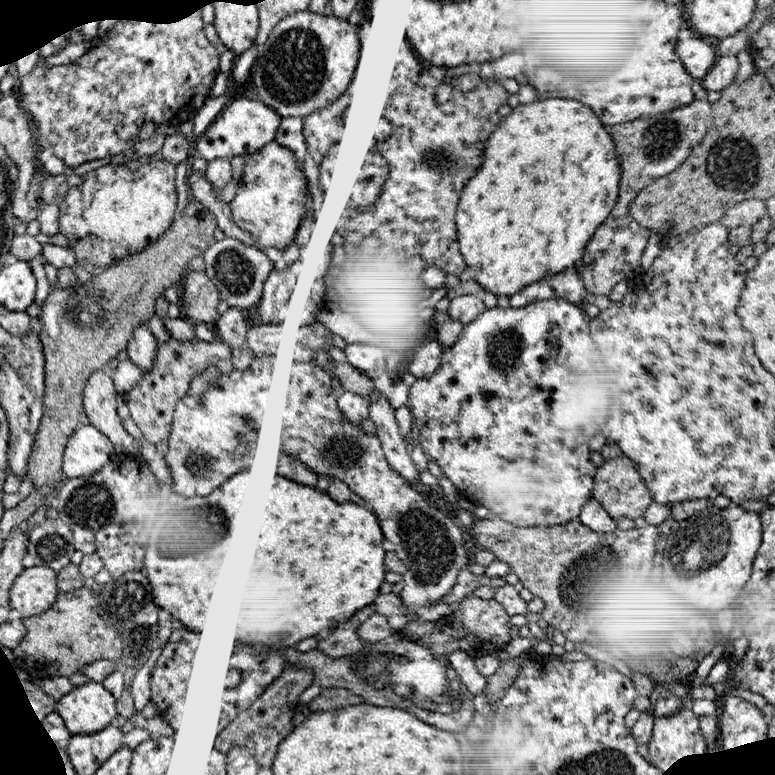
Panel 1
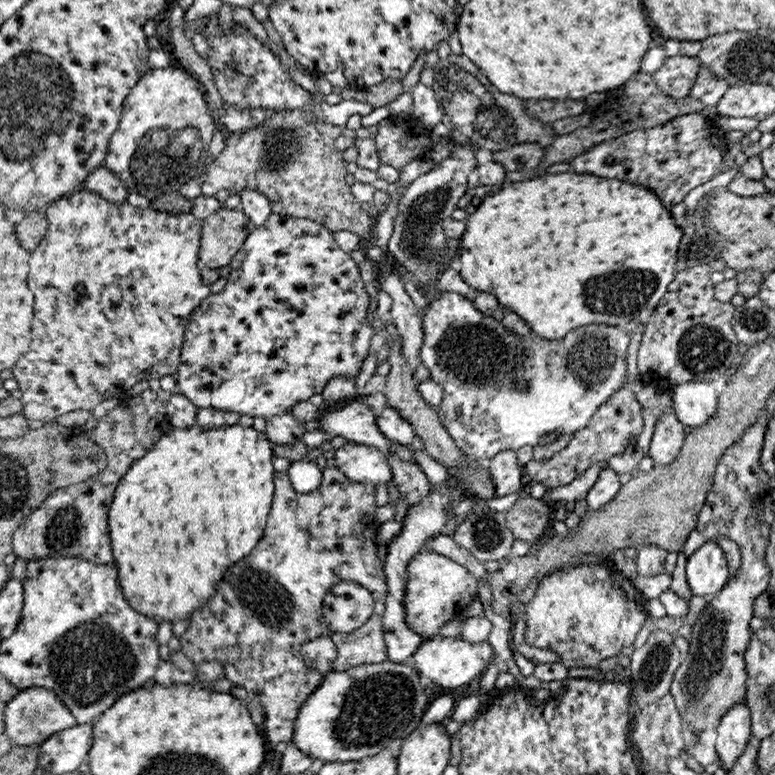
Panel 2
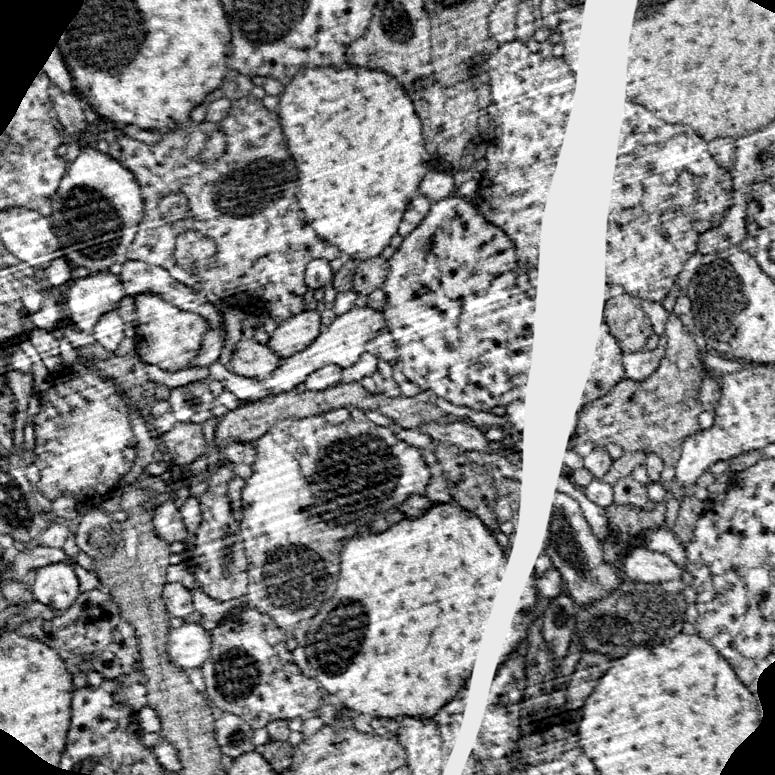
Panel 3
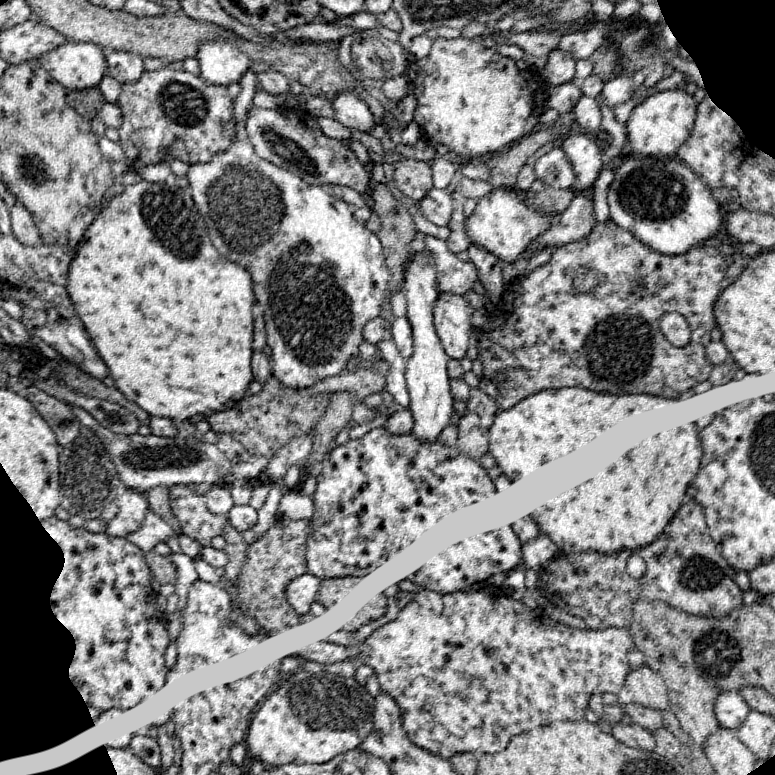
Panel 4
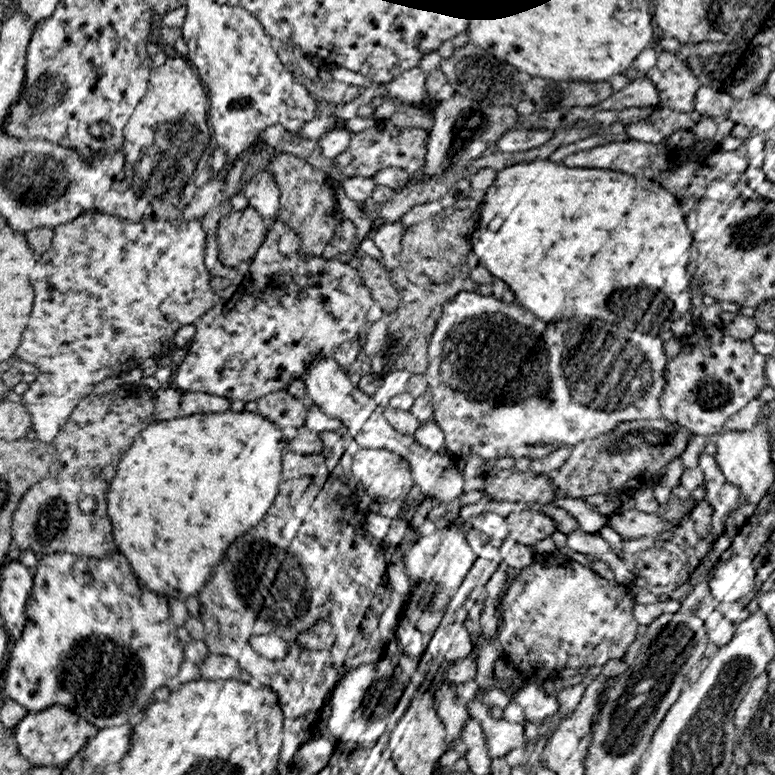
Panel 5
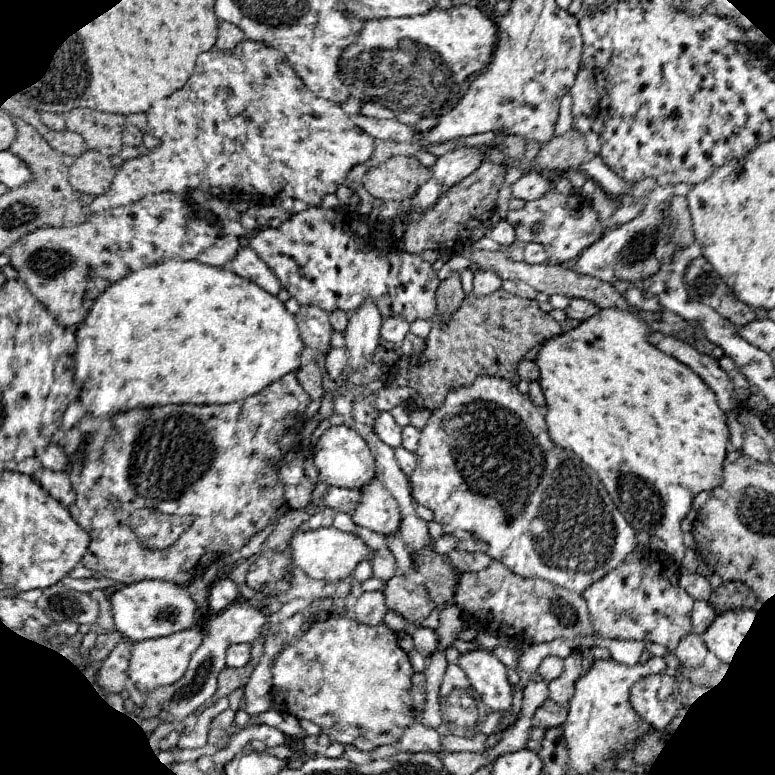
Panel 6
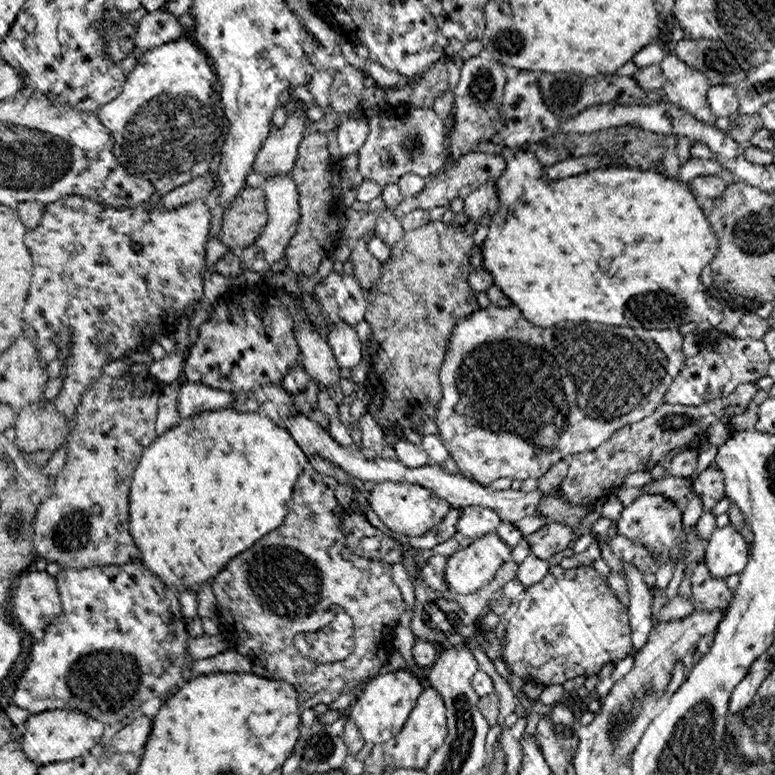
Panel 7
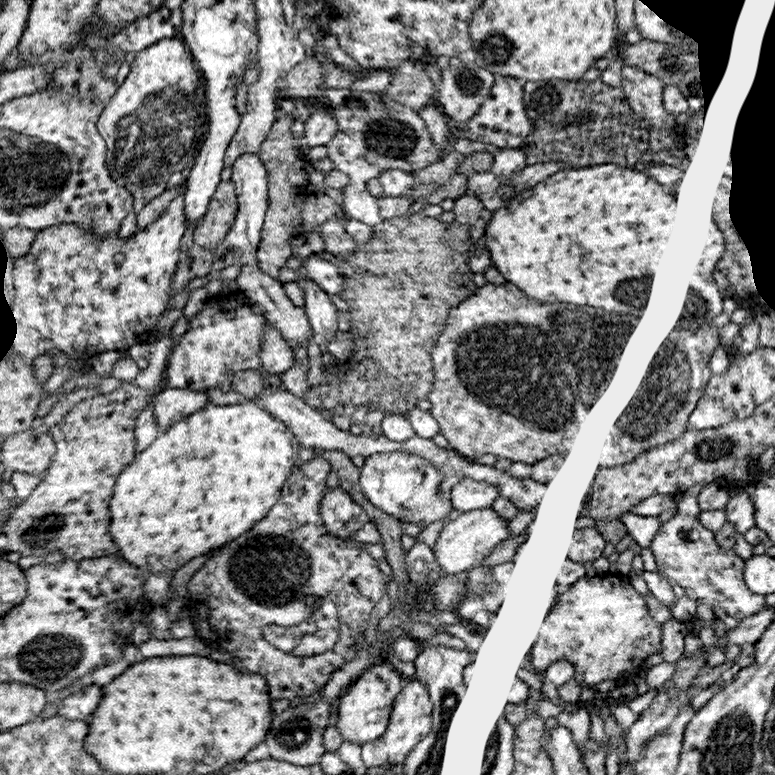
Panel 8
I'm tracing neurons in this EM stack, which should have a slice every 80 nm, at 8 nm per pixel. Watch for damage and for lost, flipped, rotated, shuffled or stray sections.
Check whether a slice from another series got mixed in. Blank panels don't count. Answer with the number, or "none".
none

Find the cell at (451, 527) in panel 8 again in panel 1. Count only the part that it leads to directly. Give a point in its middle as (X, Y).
(269, 196)

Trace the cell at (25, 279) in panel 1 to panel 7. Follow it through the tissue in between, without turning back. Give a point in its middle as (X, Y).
(727, 553)

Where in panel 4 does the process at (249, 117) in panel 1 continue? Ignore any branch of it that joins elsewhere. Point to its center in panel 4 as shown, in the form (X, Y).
(585, 157)

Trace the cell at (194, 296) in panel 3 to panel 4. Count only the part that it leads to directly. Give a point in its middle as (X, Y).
(576, 222)

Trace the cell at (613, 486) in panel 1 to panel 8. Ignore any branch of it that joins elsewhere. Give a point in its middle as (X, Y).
(223, 209)

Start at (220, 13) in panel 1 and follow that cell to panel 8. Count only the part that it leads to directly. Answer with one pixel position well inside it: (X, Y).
(413, 715)

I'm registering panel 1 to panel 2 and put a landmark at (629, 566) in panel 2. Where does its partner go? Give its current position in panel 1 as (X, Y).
(87, 268)

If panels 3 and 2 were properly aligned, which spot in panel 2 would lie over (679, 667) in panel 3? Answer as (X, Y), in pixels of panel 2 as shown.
(495, 42)

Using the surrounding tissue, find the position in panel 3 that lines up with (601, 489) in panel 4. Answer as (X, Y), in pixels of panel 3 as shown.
(369, 156)

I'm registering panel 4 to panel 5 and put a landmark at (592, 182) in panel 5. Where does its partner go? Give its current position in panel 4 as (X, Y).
(107, 345)

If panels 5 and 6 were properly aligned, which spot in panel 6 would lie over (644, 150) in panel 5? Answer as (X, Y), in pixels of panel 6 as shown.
(729, 379)

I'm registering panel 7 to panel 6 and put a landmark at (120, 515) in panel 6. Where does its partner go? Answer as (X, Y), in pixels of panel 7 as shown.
(291, 648)

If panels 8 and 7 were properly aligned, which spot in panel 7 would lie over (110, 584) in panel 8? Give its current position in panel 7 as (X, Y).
(147, 594)

